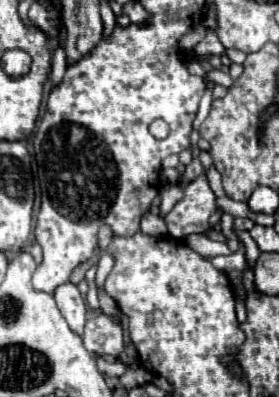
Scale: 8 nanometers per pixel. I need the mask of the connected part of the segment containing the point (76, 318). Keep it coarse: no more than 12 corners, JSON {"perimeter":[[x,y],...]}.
{"perimeter":[[65,282],[55,302],[71,330],[83,334],[87,306],[77,286]]}

